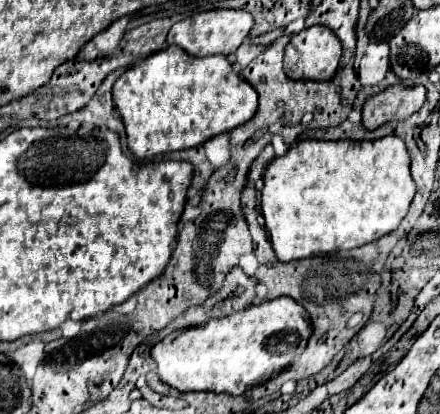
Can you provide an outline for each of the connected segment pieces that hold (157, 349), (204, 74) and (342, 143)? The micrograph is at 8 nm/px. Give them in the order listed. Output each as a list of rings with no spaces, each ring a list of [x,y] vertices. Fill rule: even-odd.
[[[278,296],[202,326],[186,328],[180,334],[168,334],[150,350],[150,356],[158,366],[160,382],[172,388],[244,394],[246,388],[266,382],[272,372],[284,370],[300,356],[308,338],[310,322],[304,306],[290,296]]]
[[[168,46],[168,50],[160,50],[150,54],[140,64],[128,68],[112,86],[114,104],[122,116],[126,128],[126,142],[134,156],[152,158],[158,154],[186,150],[204,144],[216,134],[228,132],[244,122],[248,122],[258,110],[258,94],[256,90],[242,80],[228,62],[226,56],[188,56],[180,52],[176,46]]]
[[[388,134],[376,140],[316,140],[304,138],[288,148],[284,156],[268,162],[262,176],[260,212],[280,262],[292,262],[332,250],[352,250],[370,244],[398,228],[408,214],[416,186],[410,176],[410,156],[400,136]]]

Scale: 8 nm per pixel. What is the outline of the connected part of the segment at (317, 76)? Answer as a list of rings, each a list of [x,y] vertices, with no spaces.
[[[326,26],[294,34],[284,48],[284,72],[294,80],[328,80],[336,74],[342,44]]]

